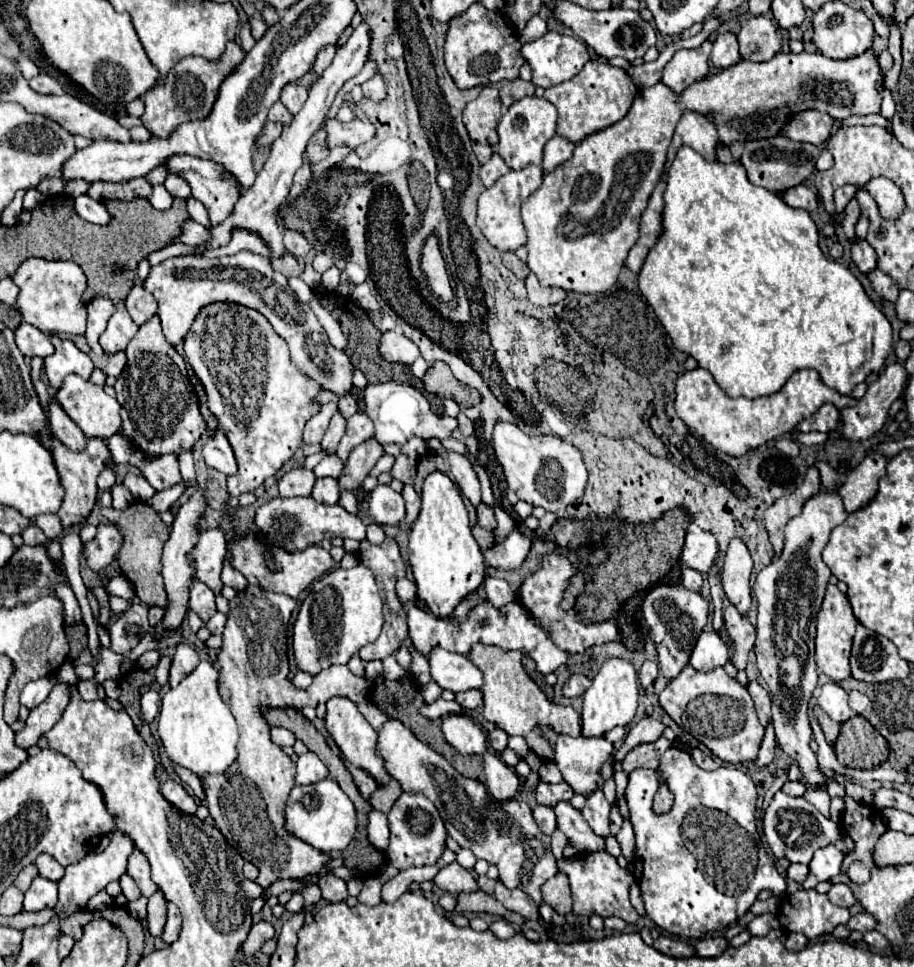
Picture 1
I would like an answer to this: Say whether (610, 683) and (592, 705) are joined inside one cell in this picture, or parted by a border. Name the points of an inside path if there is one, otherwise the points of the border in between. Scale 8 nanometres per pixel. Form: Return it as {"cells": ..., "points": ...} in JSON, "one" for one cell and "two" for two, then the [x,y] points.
{"cells":"one","points":[[598,708]]}

